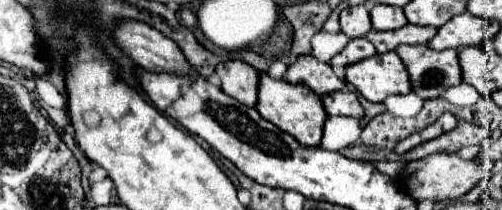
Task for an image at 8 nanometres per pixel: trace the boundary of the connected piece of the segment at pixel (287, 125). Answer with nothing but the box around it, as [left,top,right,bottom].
[256,73,328,147]

